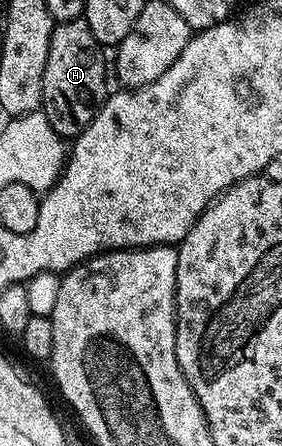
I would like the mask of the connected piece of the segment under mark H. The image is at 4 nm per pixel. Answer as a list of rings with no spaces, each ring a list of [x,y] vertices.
[[[84,19],[59,22],[53,27],[50,54],[46,54],[46,74],[42,74],[42,110],[58,135],[79,136],[110,95],[110,68],[104,65],[105,49],[94,38]]]

